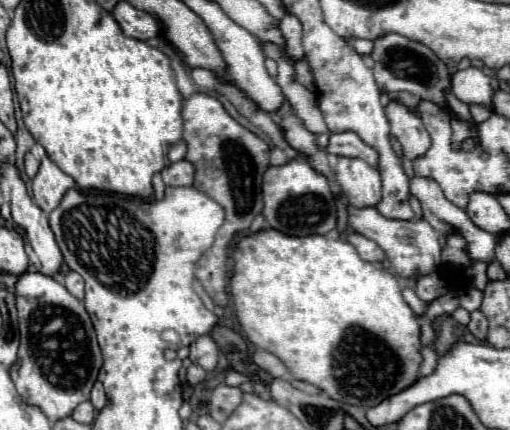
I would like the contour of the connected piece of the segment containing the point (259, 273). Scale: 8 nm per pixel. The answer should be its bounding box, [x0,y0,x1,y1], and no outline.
[230,228,420,406]

